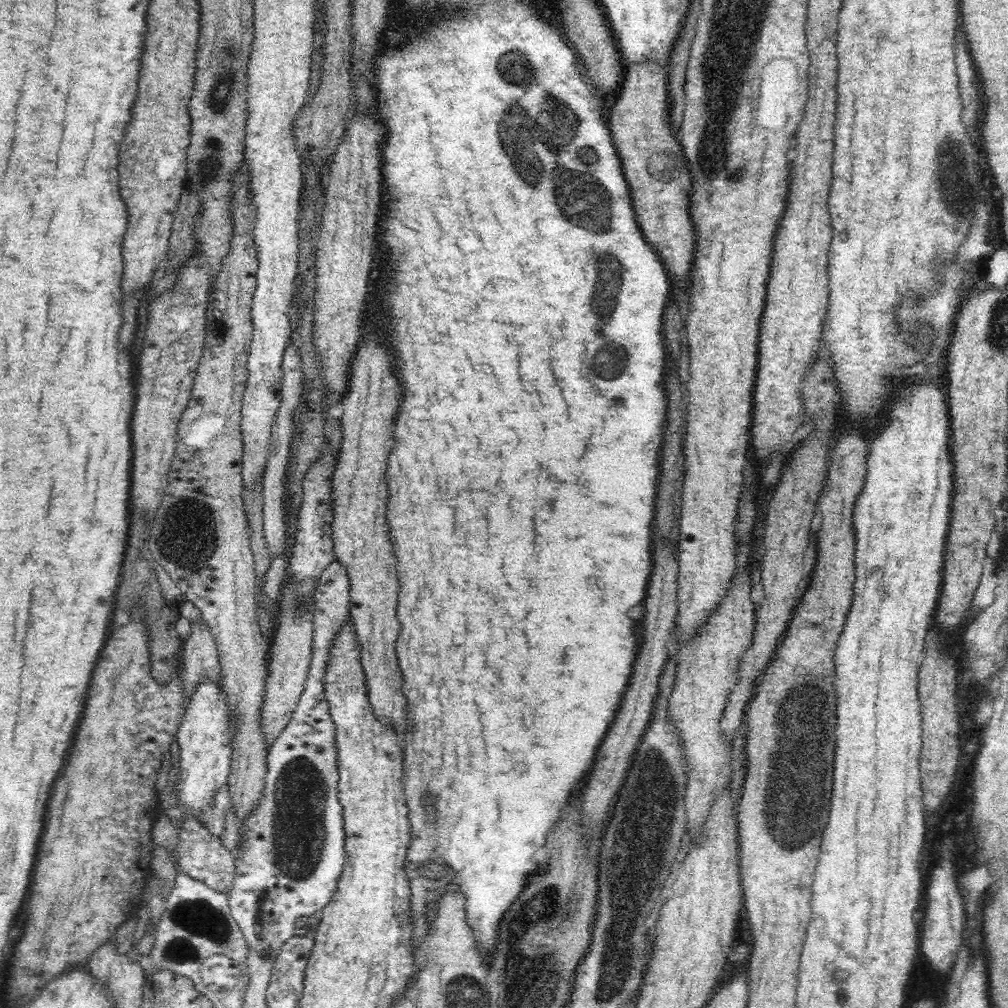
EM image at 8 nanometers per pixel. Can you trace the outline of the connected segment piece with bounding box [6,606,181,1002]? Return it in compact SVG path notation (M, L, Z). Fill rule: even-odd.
M132 607L130 610L130 622L122 628L118 628L104 644L104 650L100 654L100 660L94 668L92 680L90 680L90 692L86 698L86 708L84 714L80 718L80 726L72 744L72 752L68 756L66 766L62 768L56 784L54 784L54 792L52 798L48 802L48 814L46 814L46 826L44 826L44 834L40 838L40 846L38 846L38 866L34 872L34 882L30 886L30 890L34 894L30 894L30 916L26 920L24 926L24 936L22 940L14 946L14 962L12 962L12 970L10 970L10 980L6 986L10 992L10 998L14 1002L18 1002L20 998L24 1000L32 1000L32 996L36 992L40 992L40 984L46 984L52 976L56 976L56 972L64 972L64 968L72 968L72 964L64 964L64 962L84 962L88 960L88 956L92 954L105 941L110 941L117 934L117 928L129 918L135 911L142 911L140 896L142 894L142 885L145 882L145 876L150 874L151 862L151 846L153 838L150 835L150 830L153 827L153 821L156 815L156 798L158 791L155 790L156 776L163 764L164 758L167 757L168 750L172 741L176 738L180 720L166 720L172 716L172 706L164 703L163 687L155 681L151 675L151 653L150 653L150 635L148 635L148 616L144 607Z

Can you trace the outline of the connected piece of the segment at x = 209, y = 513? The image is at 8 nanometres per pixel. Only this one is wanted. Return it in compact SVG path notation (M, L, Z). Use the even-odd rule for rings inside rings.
M246 160L241 161L242 164L238 166L238 170L229 178L230 194L229 194L229 212L230 212L230 225L231 233L229 240L229 249L221 260L221 267L218 269L217 275L212 278L211 290L208 295L208 302L205 308L205 315L207 316L206 321L206 336L205 343L203 346L203 353L200 357L200 362L197 368L196 378L194 378L191 392L189 393L189 401L187 407L184 409L183 415L180 417L180 422L177 424L177 435L176 435L176 452L174 458L171 462L171 467L169 468L167 485L164 489L164 495L162 495L162 500L160 506L157 508L155 515L153 516L153 521L151 522L150 529L150 552L154 556L154 560L158 564L162 564L164 569L169 574L170 578L176 584L178 589L182 590L182 594L186 596L187 601L194 603L196 607L200 609L202 613L203 620L208 624L208 627L212 631L212 635L215 636L216 647L219 651L219 662L221 666L221 684L222 692L225 694L225 699L227 701L227 707L229 712L231 712L232 718L232 756L231 756L231 769L228 775L227 783L229 784L229 797L231 798L231 806L234 814L237 816L238 820L238 834L237 834L237 848L234 849L235 853L242 854L243 848L246 846L246 836L250 831L247 823L250 822L251 812L255 810L256 804L259 803L259 797L262 796L264 790L264 784L266 782L266 774L268 772L267 756L269 753L269 748L267 746L266 736L263 734L263 704L264 704L264 684L266 684L266 679L268 676L268 658L270 654L270 643L271 640L267 639L260 629L259 616L258 616L258 583L256 580L255 571L255 560L252 554L252 545L250 544L250 530L249 522L246 516L246 504L243 499L244 484L243 484L243 429L242 429L242 408L243 408L243 396L244 392L247 390L248 381L248 371L247 371L247 358L249 355L249 350L252 342L253 335L253 322L251 317L251 308L253 304L253 298L256 292L257 286L257 270L258 270L258 253L256 252L255 237L252 233L255 230L255 220L256 220L256 205L254 198L254 193L252 193L251 187L251 170L247 168Z

